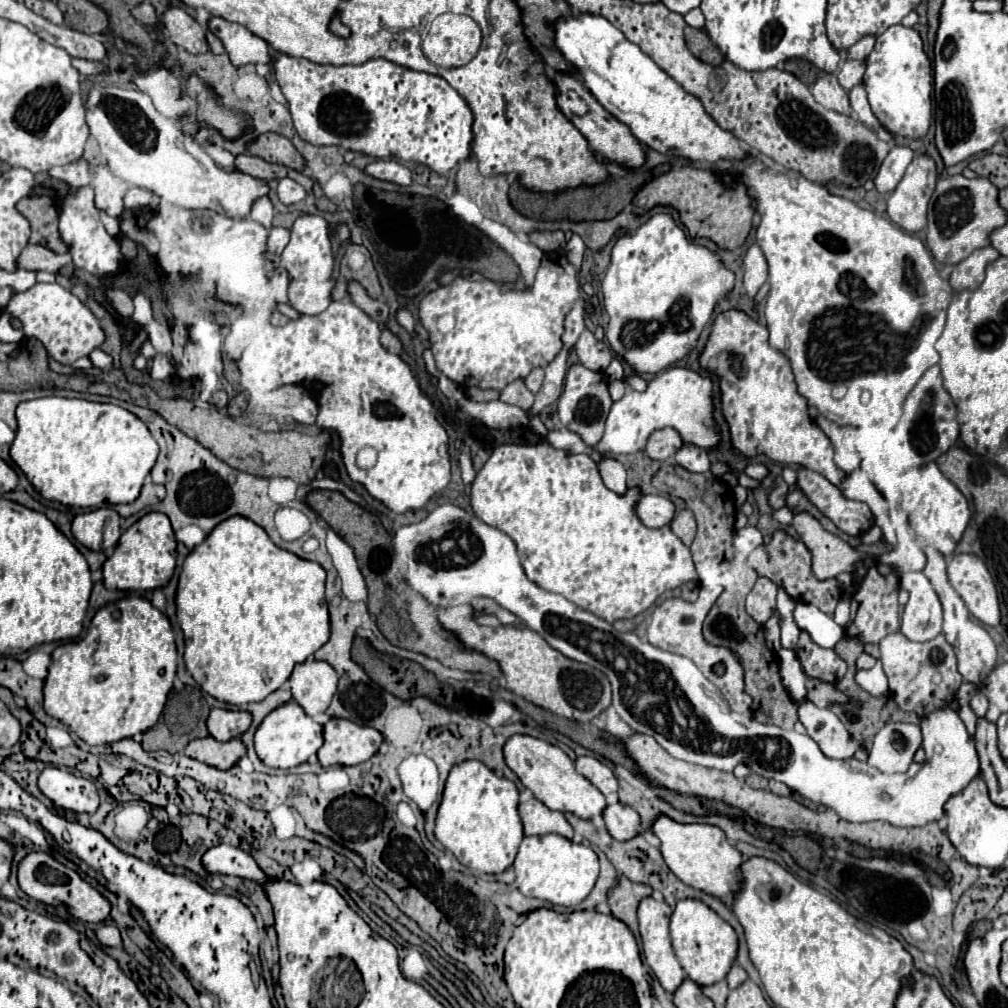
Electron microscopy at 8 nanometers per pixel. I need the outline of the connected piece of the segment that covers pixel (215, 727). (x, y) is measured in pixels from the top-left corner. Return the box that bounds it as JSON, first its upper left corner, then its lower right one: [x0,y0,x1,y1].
[207,708,251,742]

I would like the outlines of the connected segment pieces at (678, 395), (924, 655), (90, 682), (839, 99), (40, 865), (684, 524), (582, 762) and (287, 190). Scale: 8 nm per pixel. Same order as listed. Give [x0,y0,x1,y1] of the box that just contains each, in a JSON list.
[[597,368,721,454],[879,632,963,716],[45,596,177,746],[811,74,851,114],[17,852,111,922],[671,508,697,546],[575,756,617,796],[277,178,307,204]]

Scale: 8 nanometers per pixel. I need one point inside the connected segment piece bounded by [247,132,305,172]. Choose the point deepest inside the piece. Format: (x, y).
(272, 147)

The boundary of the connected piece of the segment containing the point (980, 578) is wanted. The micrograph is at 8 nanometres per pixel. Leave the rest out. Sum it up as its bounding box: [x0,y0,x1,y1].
[947,554,999,624]

